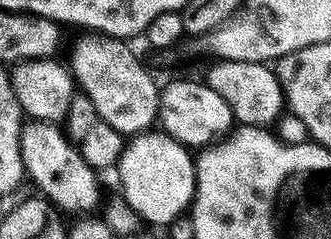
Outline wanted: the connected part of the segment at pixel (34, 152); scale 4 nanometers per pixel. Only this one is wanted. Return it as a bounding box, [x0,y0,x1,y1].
[20,120,99,214]

